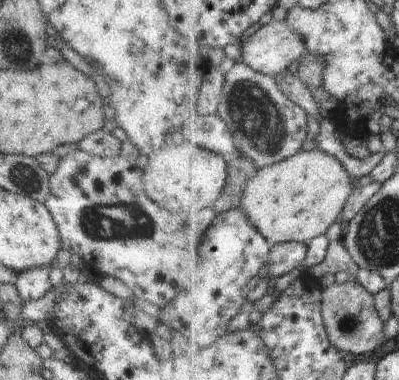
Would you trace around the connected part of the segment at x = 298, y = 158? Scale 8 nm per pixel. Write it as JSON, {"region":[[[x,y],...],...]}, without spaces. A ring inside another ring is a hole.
{"region":[[[303,150],[294,157],[289,157],[263,167],[257,175],[253,177],[243,193],[243,200],[240,208],[247,213],[251,223],[265,235],[273,245],[287,242],[311,243],[317,237],[324,235],[339,221],[339,215],[343,213],[349,197],[353,195],[353,179],[345,165],[331,153],[325,151],[305,151]]]}

